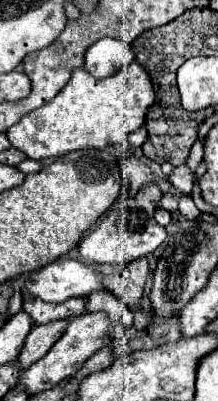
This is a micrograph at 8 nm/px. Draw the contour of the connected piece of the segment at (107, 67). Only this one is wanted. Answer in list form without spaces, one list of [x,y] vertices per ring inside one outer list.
[[[100,38],[86,50],[84,70],[90,72],[96,80],[102,80],[130,62],[134,62],[134,54],[128,44],[114,38]]]

